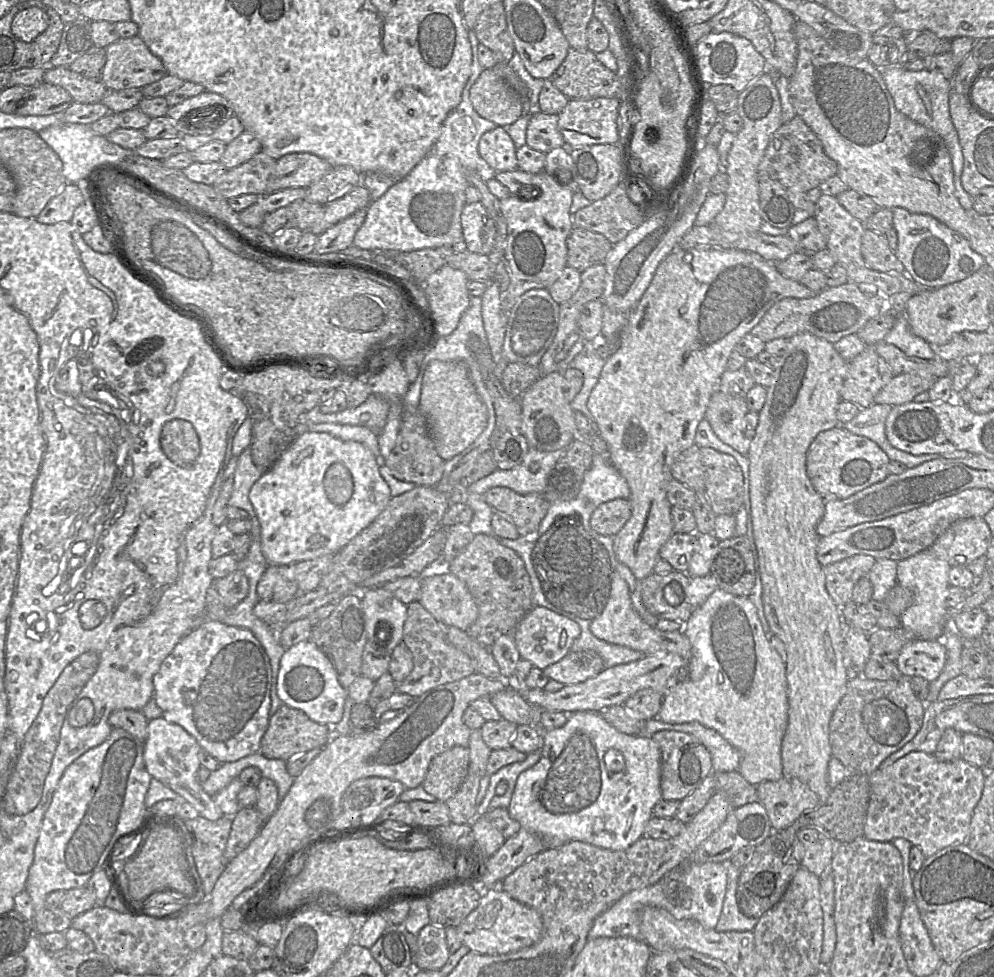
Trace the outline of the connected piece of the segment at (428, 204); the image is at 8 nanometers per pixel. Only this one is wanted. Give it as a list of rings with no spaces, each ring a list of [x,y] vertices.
[[[474,30],[468,32],[472,49],[471,75],[461,101],[444,120],[440,135],[428,154],[402,180],[394,182],[381,173],[362,174],[362,183],[371,194],[367,216],[354,236],[353,245],[372,251],[410,252],[423,248],[451,246],[454,253],[466,251],[461,227],[461,212],[466,205],[468,176],[491,172],[478,152],[481,136],[497,124],[482,118],[470,101],[470,89],[484,68],[478,60],[479,41]]]

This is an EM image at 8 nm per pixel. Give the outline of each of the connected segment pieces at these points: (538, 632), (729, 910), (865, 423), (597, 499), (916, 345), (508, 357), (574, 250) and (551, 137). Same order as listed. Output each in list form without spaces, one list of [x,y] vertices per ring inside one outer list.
[[[533,607],[513,632],[520,658],[544,670],[564,658],[580,635],[580,627],[572,620],[544,607]]]
[[[731,861],[725,863],[726,870],[727,870],[727,888],[726,888],[726,895],[723,903],[722,912],[719,918],[719,921],[715,927],[715,930],[718,932],[730,932],[730,931],[753,931],[758,919],[748,917],[742,913],[740,910],[738,903],[737,903],[737,887],[738,887],[738,880],[740,877],[741,869],[737,868],[732,864]]]
[[[873,403],[868,408],[860,409],[859,413],[851,421],[840,425],[853,434],[874,441],[891,461],[901,462],[907,468],[913,468],[934,459],[961,459],[970,455],[969,452],[963,450],[942,454],[913,455],[895,448],[890,444],[886,436],[886,419],[892,407],[888,404]]]
[[[595,454],[593,455],[592,463],[589,469],[585,472],[583,482],[580,487],[580,491],[576,498],[568,501],[554,502],[550,504],[550,507],[542,519],[537,535],[542,535],[551,527],[551,525],[559,520],[563,516],[575,516],[579,517],[580,522],[584,530],[597,542],[602,544],[609,555],[610,563],[614,572],[617,572],[627,583],[630,593],[635,591],[637,586],[637,579],[632,574],[627,566],[622,564],[616,557],[613,544],[614,536],[604,536],[595,532],[590,525],[590,518],[593,511],[602,503],[605,503],[610,500],[624,498],[629,499],[630,488],[626,480],[621,476],[619,471],[611,464],[606,455]]]
[[[897,315],[895,324],[886,335],[884,341],[896,346],[910,357],[917,357],[925,360],[937,358],[930,345],[912,332],[905,315]]]
[[[545,288],[531,289],[527,292],[525,292],[523,295],[521,295],[520,297],[518,297],[515,300],[514,305],[512,306],[512,308],[509,311],[509,320],[508,320],[508,323],[506,326],[504,343],[502,346],[501,360],[503,361],[503,364],[502,364],[502,369],[501,369],[501,382],[502,382],[502,372],[503,372],[504,366],[506,364],[522,363],[522,364],[526,364],[526,365],[530,365],[530,366],[539,366],[542,357],[544,356],[544,354],[548,350],[548,348],[550,347],[550,345],[553,342],[553,339],[555,337],[555,334],[557,332],[558,323],[559,323],[559,308],[560,308],[560,305],[553,300],[553,298],[549,294],[548,290]]]
[[[574,227],[567,238],[567,265],[583,272],[593,265],[604,264],[612,247],[602,234]]]
[[[537,112],[531,115],[526,130],[526,145],[547,154],[554,148],[565,146],[558,129],[558,115]]]

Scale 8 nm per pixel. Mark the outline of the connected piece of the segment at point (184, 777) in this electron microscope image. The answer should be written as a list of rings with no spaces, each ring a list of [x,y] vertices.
[[[163,717],[148,722],[147,738],[144,742],[144,762],[152,778],[159,780],[178,794],[181,801],[188,802],[199,815],[208,820],[218,820],[224,815],[198,781],[198,770],[201,767],[199,753],[202,750],[197,740],[181,726],[170,723]]]

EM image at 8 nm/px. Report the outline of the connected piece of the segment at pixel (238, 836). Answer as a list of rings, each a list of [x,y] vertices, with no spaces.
[[[241,807],[231,819],[231,831],[225,848],[226,865],[250,844],[265,822],[255,807]]]

